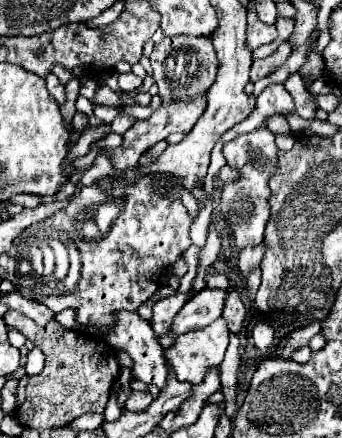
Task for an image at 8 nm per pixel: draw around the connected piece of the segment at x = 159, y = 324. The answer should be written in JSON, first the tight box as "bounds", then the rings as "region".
{"bounds":[152,293,194,335],"region":[[[176,293],[170,295],[154,305],[154,317],[152,317],[152,329],[156,335],[166,335],[170,333],[170,325],[176,317],[176,313],[184,307],[184,303],[192,297],[194,293]]]}

